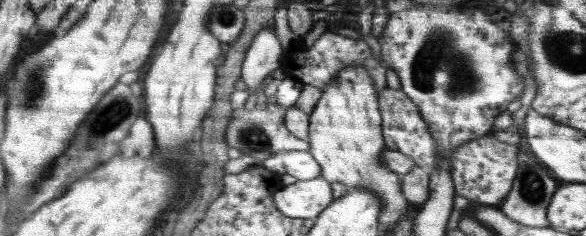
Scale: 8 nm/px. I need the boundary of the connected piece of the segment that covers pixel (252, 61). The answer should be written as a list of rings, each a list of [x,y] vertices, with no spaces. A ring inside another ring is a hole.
[[[270,26],[258,32],[246,51],[241,68],[241,78],[250,95],[255,94],[254,90],[259,87],[260,83],[273,70],[279,68],[283,48],[274,30],[275,26]]]

